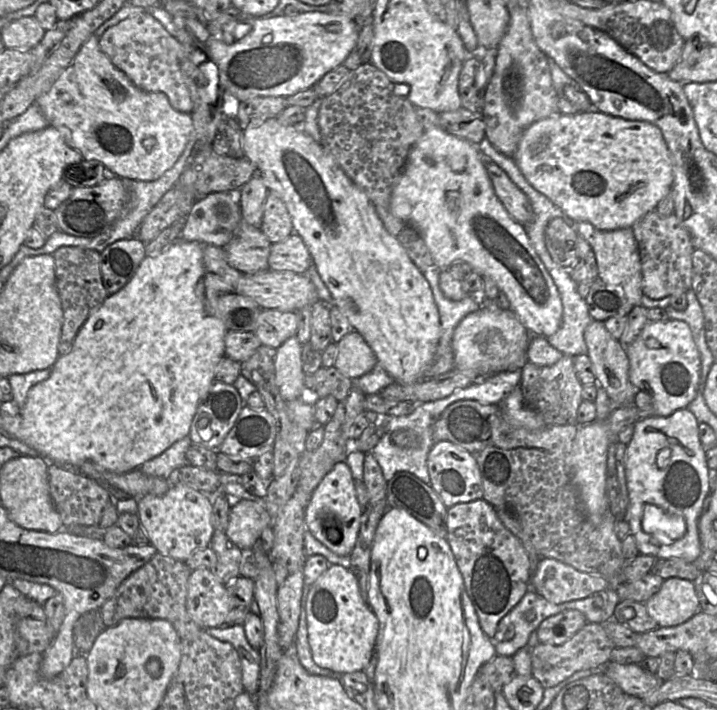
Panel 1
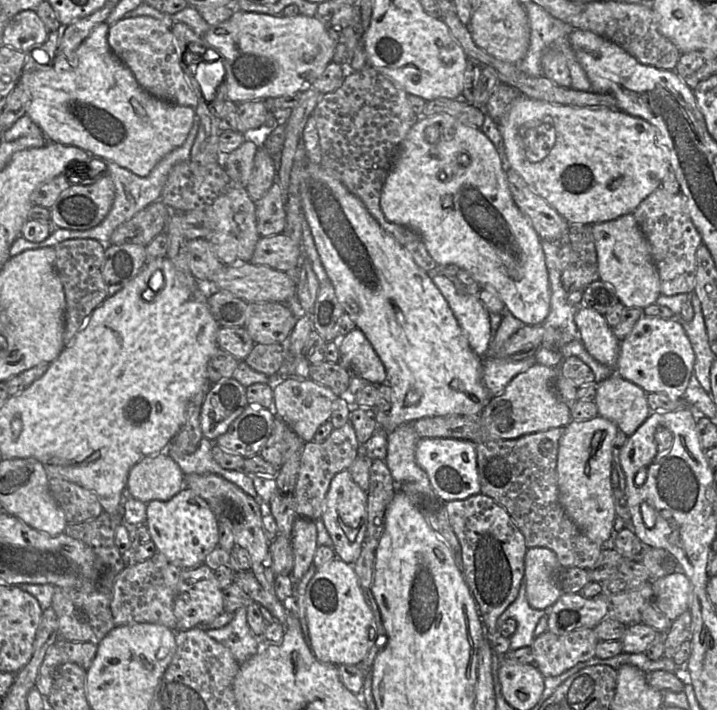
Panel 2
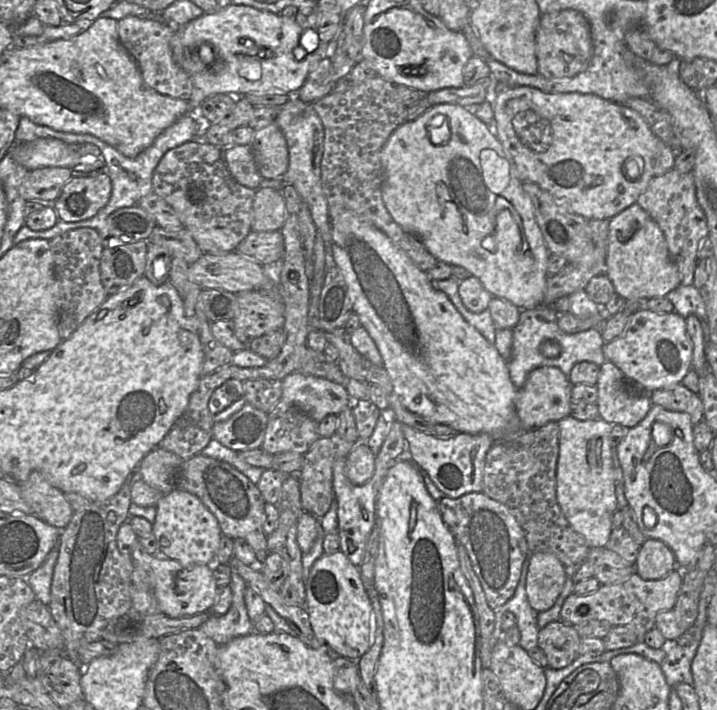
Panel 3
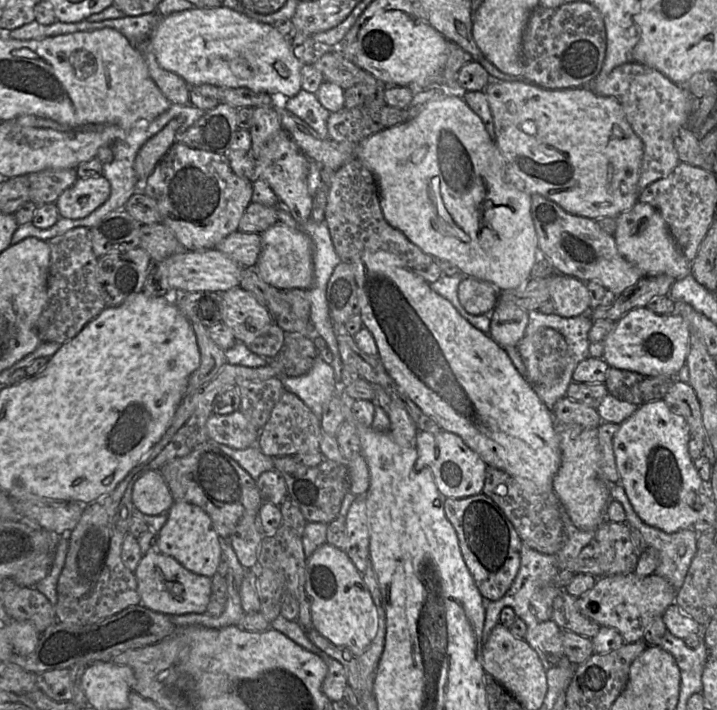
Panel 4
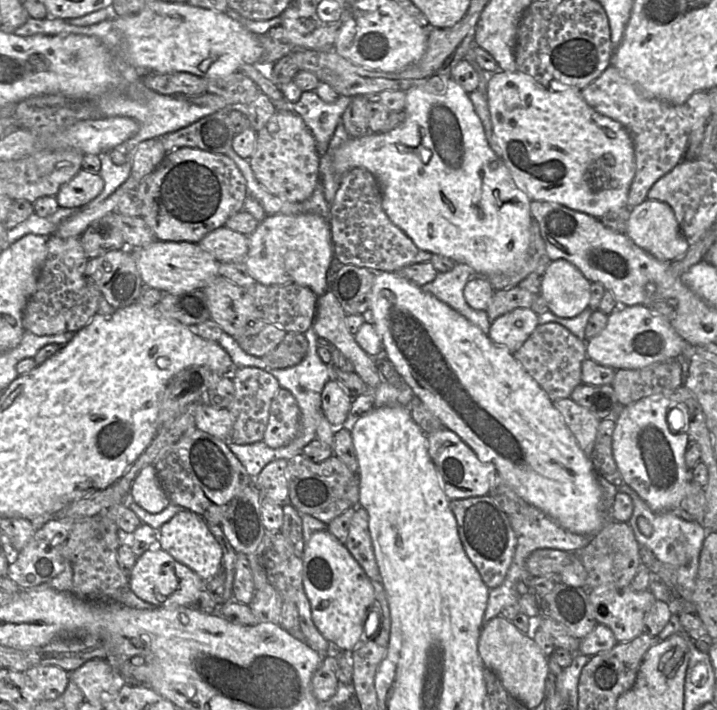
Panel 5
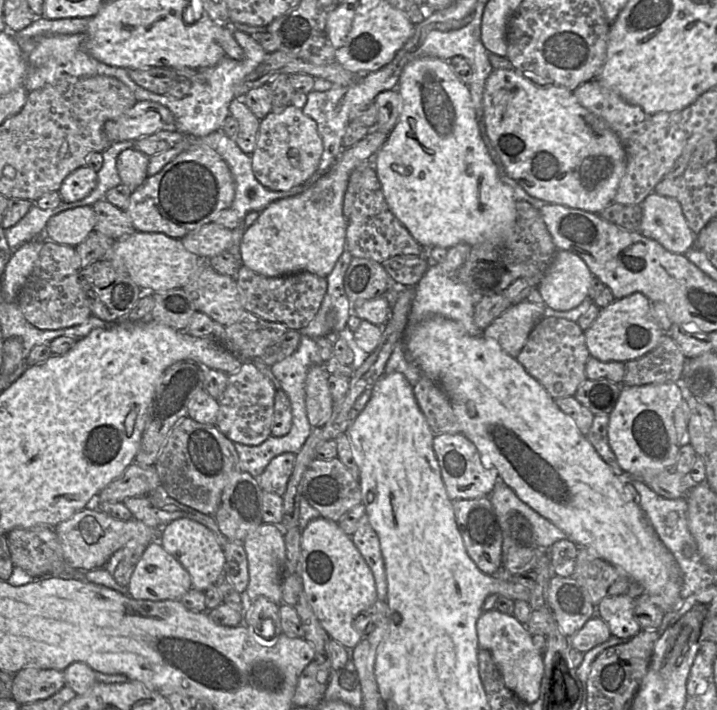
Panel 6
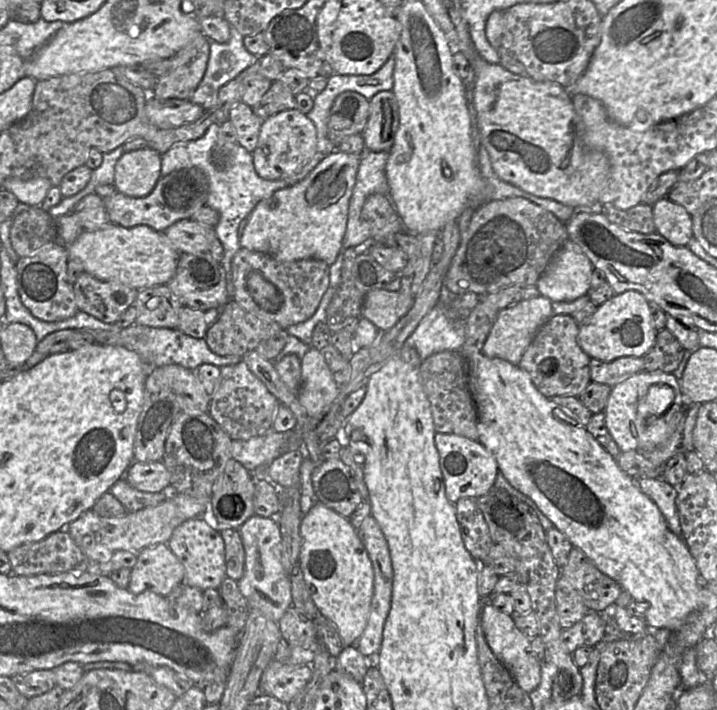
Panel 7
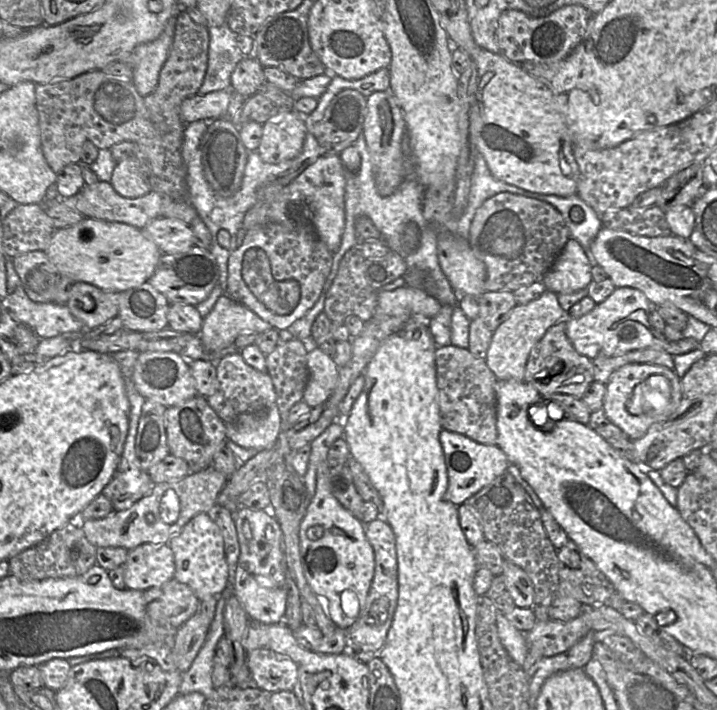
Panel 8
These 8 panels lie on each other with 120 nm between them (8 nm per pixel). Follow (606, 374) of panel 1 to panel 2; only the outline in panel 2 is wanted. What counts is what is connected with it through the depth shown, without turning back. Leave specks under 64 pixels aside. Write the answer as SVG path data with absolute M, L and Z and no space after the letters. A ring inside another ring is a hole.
M582 305L574 320L586 350L600 363L616 369L621 341L614 335L605 316Z

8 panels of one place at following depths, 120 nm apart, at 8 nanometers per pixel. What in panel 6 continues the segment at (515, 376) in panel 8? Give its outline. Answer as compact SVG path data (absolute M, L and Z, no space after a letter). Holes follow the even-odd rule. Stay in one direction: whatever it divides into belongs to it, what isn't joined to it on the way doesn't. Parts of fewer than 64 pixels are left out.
M528 300L512 305L483 331L483 336L494 339L509 356L517 358L534 326L543 317L545 307L545 303L535 304Z

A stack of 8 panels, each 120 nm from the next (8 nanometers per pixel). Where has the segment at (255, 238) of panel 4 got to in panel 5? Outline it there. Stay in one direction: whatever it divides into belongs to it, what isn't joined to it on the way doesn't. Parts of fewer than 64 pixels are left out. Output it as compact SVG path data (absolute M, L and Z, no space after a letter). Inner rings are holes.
M226 227L205 235L198 245L220 263L244 263L249 251L249 239Z

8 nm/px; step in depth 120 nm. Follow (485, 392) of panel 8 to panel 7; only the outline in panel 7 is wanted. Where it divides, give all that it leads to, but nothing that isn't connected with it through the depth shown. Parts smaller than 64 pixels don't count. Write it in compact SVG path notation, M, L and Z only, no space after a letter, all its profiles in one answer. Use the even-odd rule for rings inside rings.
M444 351L424 360L420 378L429 400L435 431L479 440L478 413L469 387L469 361L461 351Z

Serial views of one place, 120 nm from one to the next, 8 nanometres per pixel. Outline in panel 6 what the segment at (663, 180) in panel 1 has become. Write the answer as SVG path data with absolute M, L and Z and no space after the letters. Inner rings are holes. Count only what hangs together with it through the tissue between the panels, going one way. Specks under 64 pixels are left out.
M493 69L483 94L487 134L506 174L530 196L549 204L599 214L612 202L626 172L626 152L608 123L582 106L574 93L560 85L536 85L513 69Z

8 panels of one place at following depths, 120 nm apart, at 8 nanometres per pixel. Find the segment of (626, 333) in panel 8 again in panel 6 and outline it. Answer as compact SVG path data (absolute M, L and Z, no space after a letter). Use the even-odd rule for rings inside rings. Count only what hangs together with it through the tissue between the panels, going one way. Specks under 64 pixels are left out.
M635 292L602 308L584 335L590 356L603 362L626 363L656 348L664 331L653 316L653 303L644 294Z

